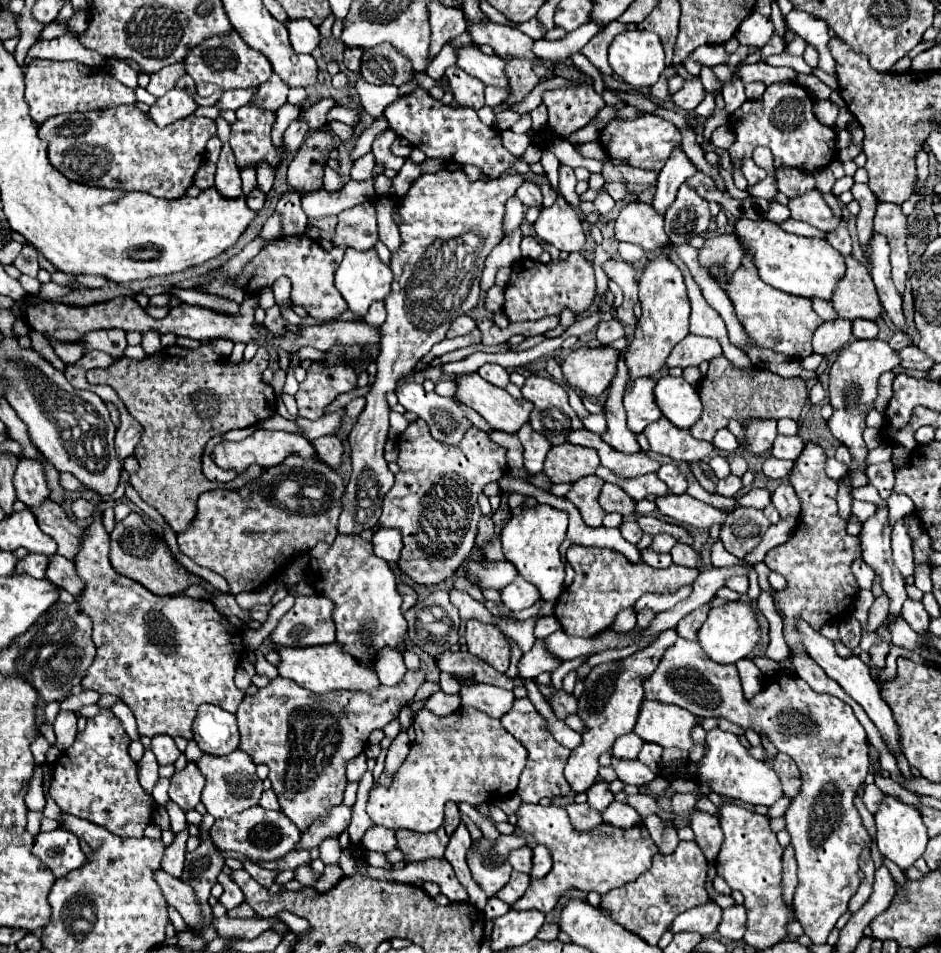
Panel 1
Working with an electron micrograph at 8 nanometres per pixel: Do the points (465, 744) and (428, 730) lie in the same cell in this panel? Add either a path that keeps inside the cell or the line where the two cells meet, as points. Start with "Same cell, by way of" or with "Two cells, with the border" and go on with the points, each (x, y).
Same cell, by way of (442, 735)

